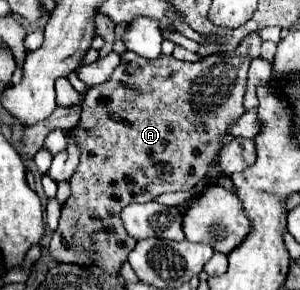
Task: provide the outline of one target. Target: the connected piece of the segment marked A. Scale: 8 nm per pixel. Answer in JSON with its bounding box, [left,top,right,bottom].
[49,51,251,273]

